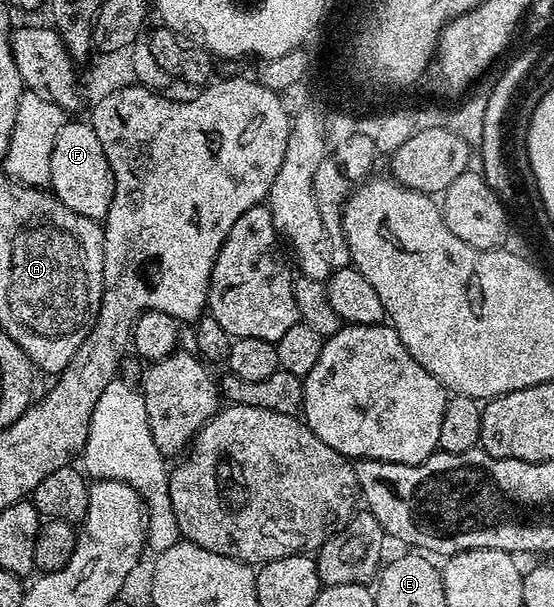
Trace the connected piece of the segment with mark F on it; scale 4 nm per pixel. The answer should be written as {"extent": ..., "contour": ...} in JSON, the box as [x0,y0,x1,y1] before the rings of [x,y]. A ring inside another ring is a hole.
{"extent":[49,120,114,222],"contour":[[[67,120],[60,128],[52,147],[49,181],[52,193],[69,210],[98,222],[105,218],[114,197],[114,176],[90,123]]]}

